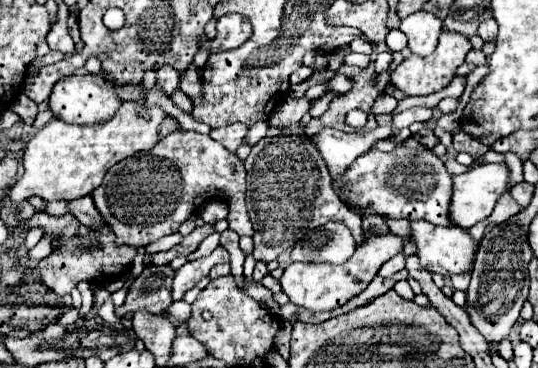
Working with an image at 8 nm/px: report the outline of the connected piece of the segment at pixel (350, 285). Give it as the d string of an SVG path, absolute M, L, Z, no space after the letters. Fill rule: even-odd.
M389 232L381 236L367 236L361 244L357 244L355 254L345 264L301 264L293 262L285 268L281 276L283 292L289 296L289 300L297 306L303 306L307 310L335 310L337 306L343 306L353 296L363 292L367 284L375 278L377 270L395 254L403 252L403 238Z

